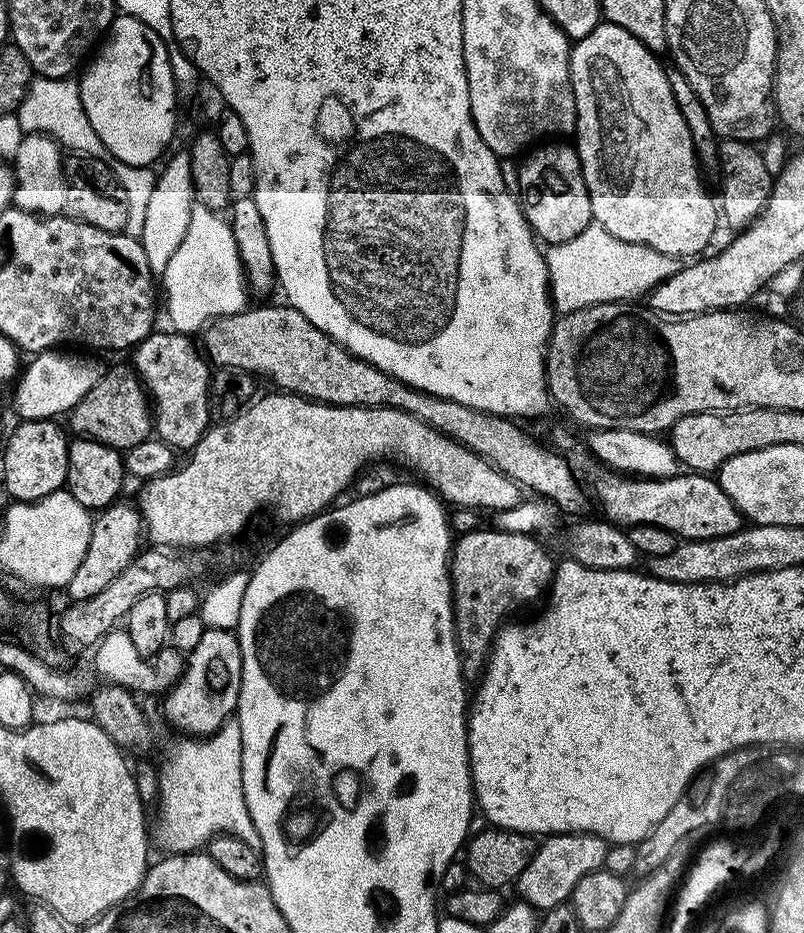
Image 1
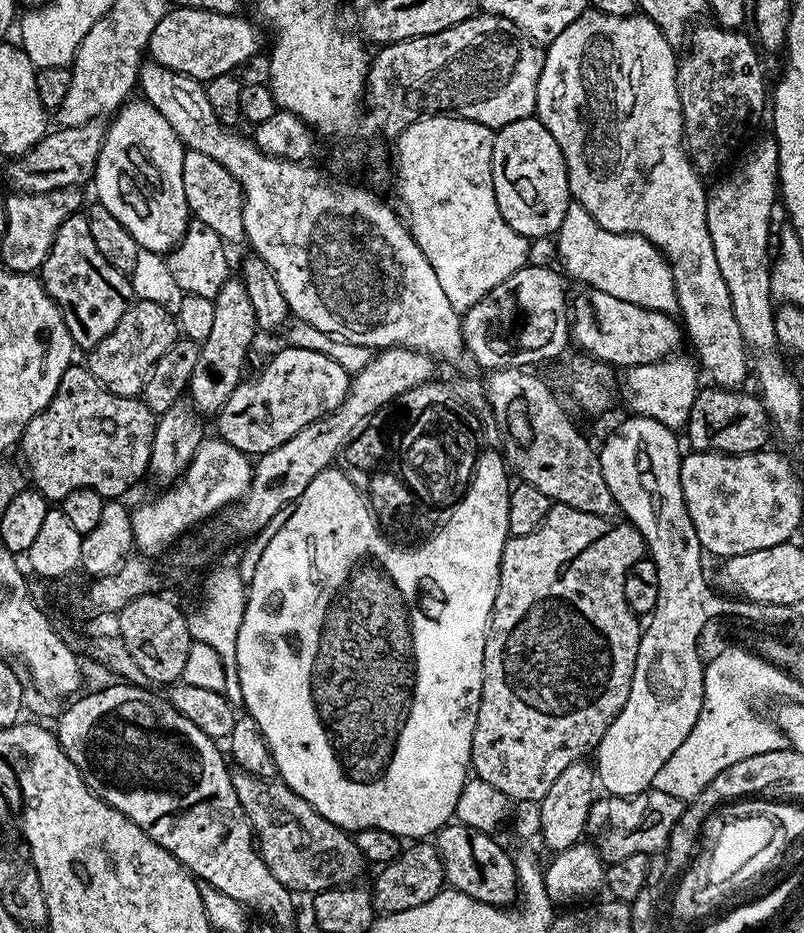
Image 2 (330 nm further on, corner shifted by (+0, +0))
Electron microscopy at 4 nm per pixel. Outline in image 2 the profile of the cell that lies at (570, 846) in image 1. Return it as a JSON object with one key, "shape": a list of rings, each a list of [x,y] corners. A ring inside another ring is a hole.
{"shape":[[[655,790],[630,797],[607,794],[601,797],[593,799],[590,806],[586,836],[600,853],[600,859],[608,864],[617,864],[622,858],[630,858],[630,854],[667,849],[670,830],[674,830],[674,822],[678,822],[685,806],[685,801]]]}

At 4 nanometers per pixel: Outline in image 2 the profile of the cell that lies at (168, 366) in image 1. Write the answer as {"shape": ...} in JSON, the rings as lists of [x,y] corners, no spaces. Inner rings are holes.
{"shape":[[[69,366],[66,374],[62,374],[62,382],[58,382],[58,390],[54,394],[54,398],[47,406],[36,415],[31,422],[26,426],[26,430],[20,436],[18,441],[18,449],[24,455],[23,463],[26,465],[26,472],[29,477],[36,476],[36,484],[34,484],[35,491],[42,493],[50,502],[63,502],[66,494],[70,494],[79,488],[89,488],[98,494],[102,494],[105,498],[120,498],[128,492],[140,479],[143,478],[144,472],[149,471],[152,462],[152,443],[156,434],[156,421],[158,419],[157,413],[154,413],[145,406],[143,399],[135,396],[119,396],[110,390],[106,390],[98,382],[98,378],[94,378],[94,374],[88,371],[87,367]]]}

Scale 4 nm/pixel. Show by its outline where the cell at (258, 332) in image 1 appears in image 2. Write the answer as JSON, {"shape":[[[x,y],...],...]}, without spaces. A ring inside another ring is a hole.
{"shape":[[[137,299],[126,310],[126,314],[122,314],[118,326],[87,353],[86,367],[106,390],[119,396],[139,397],[152,368],[162,358],[162,354],[166,354],[166,350],[176,344],[180,335],[181,328],[173,313],[158,302]]]}

